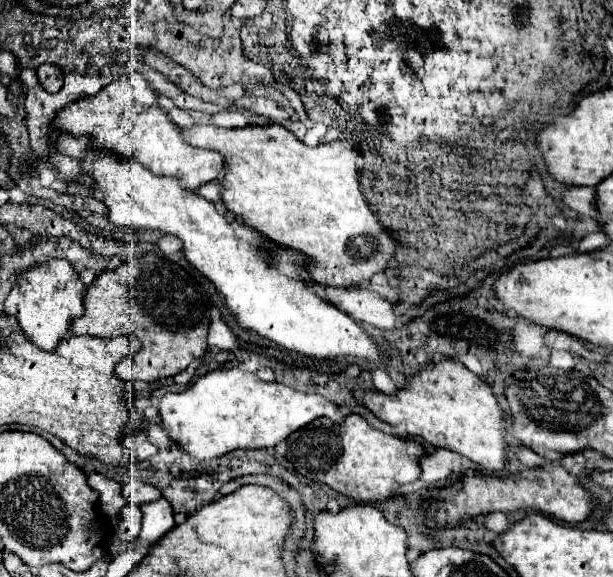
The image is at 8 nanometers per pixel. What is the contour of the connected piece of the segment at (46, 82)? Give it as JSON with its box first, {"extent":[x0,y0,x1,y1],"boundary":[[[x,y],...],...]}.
{"extent":[37,64,63,94],"boundary":[[[41,64],[37,68],[37,76],[39,76],[39,84],[51,94],[59,92],[63,86],[63,72],[53,64]]]}

